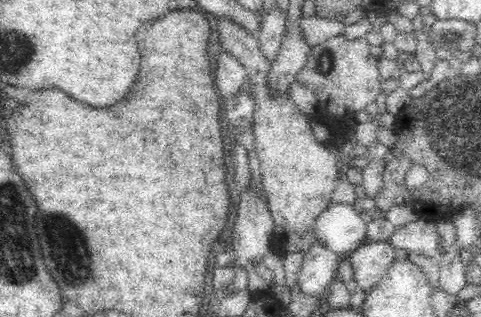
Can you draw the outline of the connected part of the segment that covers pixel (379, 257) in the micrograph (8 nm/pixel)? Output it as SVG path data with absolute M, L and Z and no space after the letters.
M366 242L348 254L347 259L352 267L356 290L368 294L378 287L386 275L388 266L395 259L395 248L389 242Z

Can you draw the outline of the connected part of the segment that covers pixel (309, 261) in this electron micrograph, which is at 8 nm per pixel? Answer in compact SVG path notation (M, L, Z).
M317 239L305 252L306 255L299 272L302 291L322 297L336 278L341 257L332 250L324 248L324 244Z

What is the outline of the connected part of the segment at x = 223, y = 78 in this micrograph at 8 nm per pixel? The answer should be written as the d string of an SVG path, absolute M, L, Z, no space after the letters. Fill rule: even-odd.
M222 47L216 60L216 88L226 98L231 92L237 91L244 80L246 78L241 62Z

